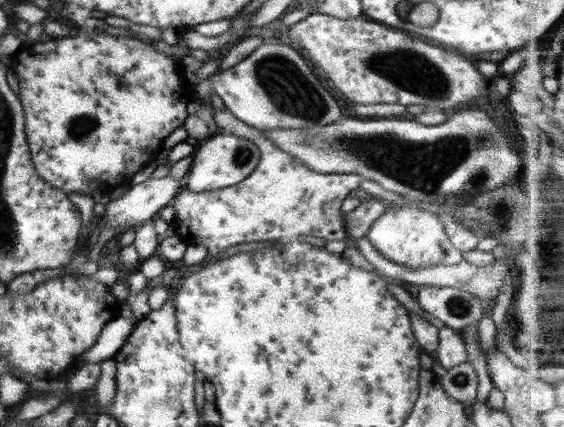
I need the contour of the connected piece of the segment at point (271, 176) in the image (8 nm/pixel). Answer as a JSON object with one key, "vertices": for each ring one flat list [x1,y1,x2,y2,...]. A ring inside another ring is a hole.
{"vertices":[[214,108,214,121,221,132,250,139,258,146,261,158,257,168,249,174,244,181,234,186,206,191,191,192,184,186,182,190,171,200,170,206,174,208,174,220,172,225,176,227,176,235,180,236,188,245,202,245,208,249,210,259,224,255,234,249,248,246,274,243,274,240,282,240,284,237,294,235,319,236,328,240,348,240,345,228,343,212,340,210,342,202,353,190,358,191,360,184,365,180,357,174,322,174,305,166,300,160,293,158,274,146,264,132,238,120,228,110,216,110]]}

